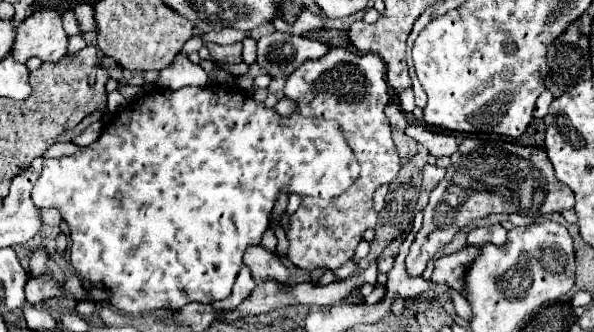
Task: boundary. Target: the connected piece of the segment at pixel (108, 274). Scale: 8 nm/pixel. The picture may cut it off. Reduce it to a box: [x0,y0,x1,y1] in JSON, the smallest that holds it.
[32,86,360,314]

